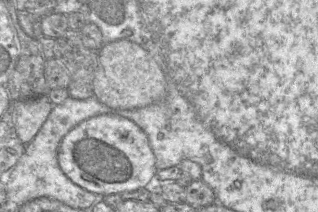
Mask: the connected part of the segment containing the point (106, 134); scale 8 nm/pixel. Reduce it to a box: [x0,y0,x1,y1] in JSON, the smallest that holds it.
[57,114,157,196]

